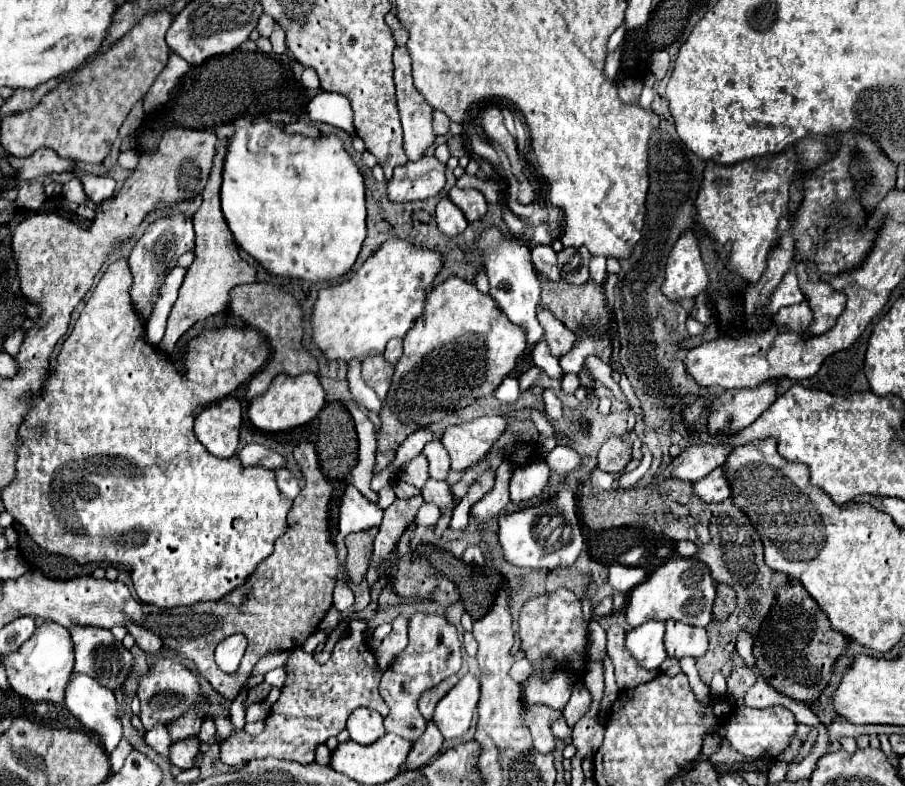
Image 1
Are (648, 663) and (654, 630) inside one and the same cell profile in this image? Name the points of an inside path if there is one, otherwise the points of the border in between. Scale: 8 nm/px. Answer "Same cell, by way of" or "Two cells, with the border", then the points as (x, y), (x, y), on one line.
Same cell, by way of (654, 647)

